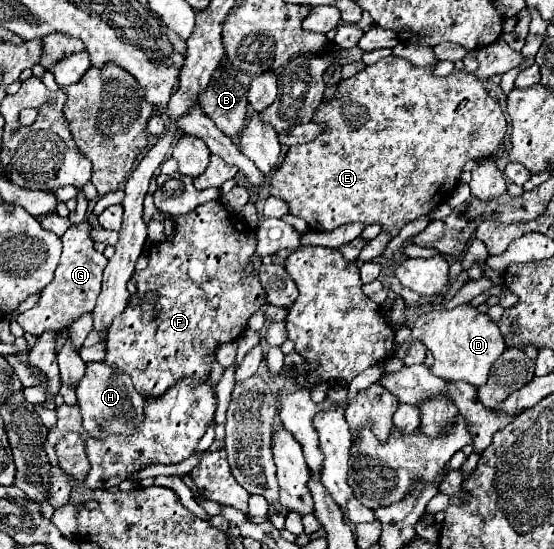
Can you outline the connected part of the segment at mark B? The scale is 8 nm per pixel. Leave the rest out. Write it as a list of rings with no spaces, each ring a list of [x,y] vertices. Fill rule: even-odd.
[[[225,64],[213,72],[207,90],[199,96],[199,108],[229,138],[237,138],[245,128],[249,82],[245,72]]]

